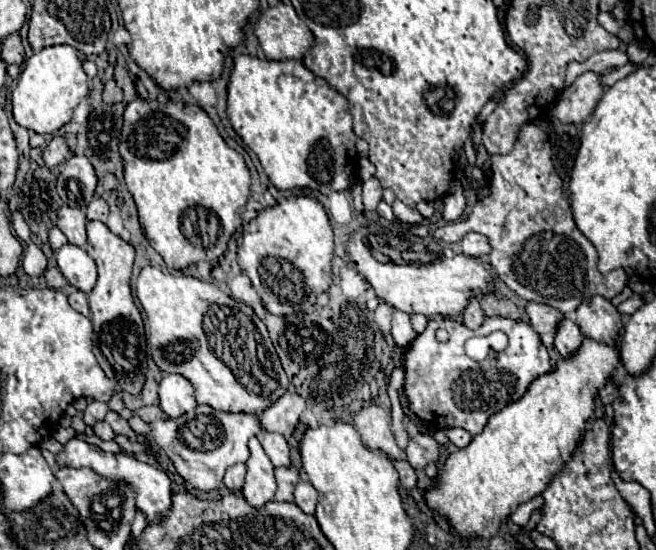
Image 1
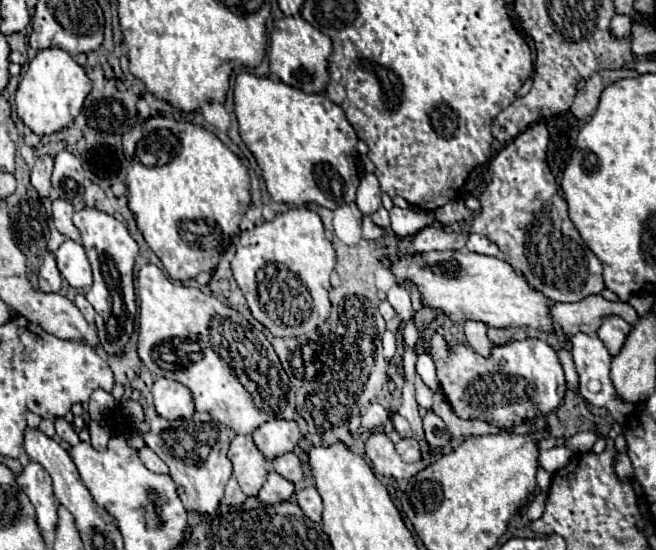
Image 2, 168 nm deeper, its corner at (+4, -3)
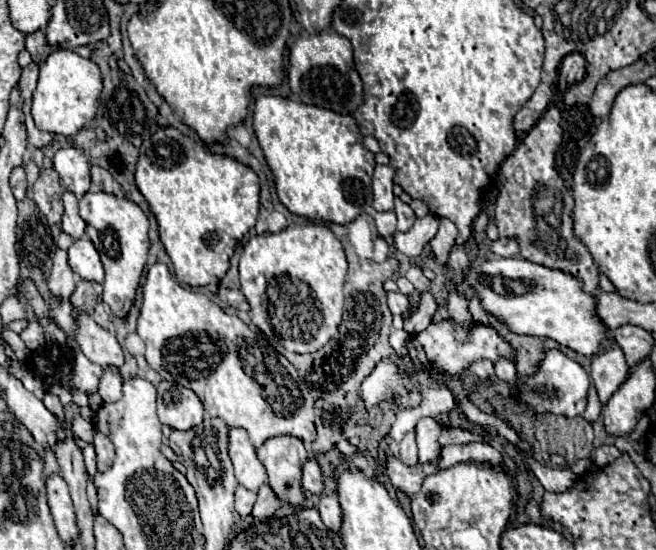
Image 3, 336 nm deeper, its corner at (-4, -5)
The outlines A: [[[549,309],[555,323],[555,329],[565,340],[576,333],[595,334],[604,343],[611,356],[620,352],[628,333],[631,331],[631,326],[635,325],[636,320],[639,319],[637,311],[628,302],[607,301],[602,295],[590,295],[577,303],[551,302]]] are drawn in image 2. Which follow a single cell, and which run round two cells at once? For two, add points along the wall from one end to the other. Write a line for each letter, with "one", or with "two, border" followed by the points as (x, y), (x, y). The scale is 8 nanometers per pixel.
A: two, border (630, 326), (618, 314), (610, 314), (602, 319), (595, 333)

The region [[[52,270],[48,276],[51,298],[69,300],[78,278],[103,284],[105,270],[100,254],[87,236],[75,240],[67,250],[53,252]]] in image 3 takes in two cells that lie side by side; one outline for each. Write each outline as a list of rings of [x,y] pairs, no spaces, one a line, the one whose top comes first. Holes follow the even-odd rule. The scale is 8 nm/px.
[[[87,236],[75,240],[75,243],[67,249],[68,263],[78,278],[87,279],[95,284],[103,284],[105,270],[100,254]]]
[[[57,248],[53,255],[54,258],[51,262],[52,270],[50,276],[48,276],[51,298],[69,300],[78,276],[70,268],[67,250]]]

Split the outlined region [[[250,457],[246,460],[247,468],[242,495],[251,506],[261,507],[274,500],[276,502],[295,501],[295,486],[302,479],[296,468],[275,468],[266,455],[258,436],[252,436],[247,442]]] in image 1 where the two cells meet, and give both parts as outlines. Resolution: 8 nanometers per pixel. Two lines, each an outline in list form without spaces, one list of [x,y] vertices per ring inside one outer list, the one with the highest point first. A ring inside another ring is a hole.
[[[252,436],[247,442],[250,457],[246,460],[247,468],[242,495],[251,506],[261,507],[274,500],[277,483],[275,466],[266,455],[258,436]]]
[[[284,467],[275,468],[275,479],[277,489],[274,496],[276,502],[292,502],[295,501],[295,486],[302,479],[302,474],[296,468],[290,469]]]

